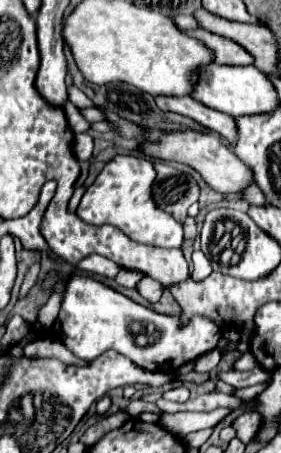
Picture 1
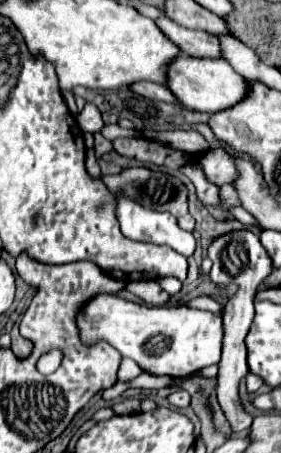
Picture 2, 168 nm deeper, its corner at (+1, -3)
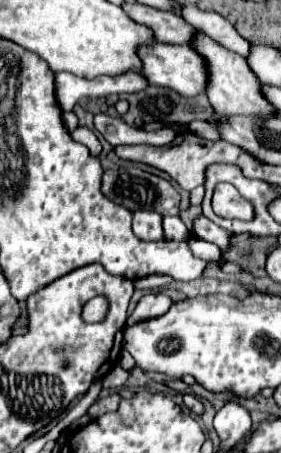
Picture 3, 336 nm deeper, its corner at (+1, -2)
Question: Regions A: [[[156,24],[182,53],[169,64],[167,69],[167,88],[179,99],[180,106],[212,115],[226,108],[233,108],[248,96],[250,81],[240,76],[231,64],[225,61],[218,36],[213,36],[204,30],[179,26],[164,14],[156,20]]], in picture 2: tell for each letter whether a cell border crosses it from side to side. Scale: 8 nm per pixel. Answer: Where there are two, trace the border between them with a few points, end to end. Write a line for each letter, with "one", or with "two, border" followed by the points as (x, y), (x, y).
A: two, border (182, 55), (203, 57), (223, 59)

